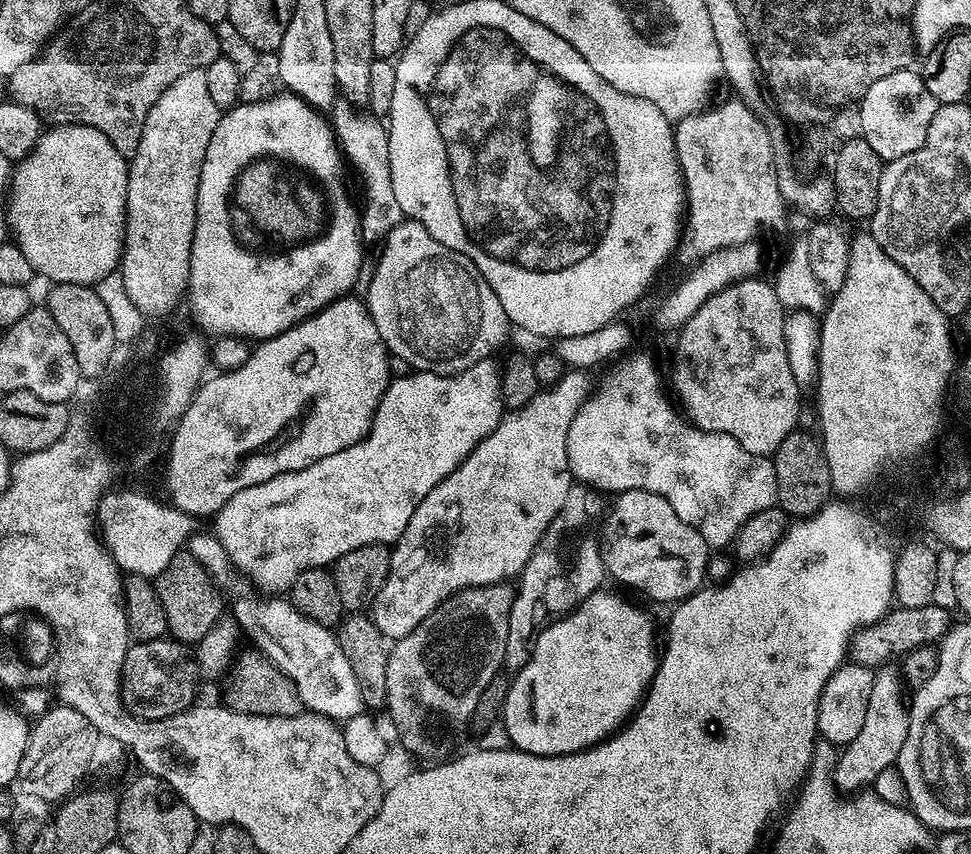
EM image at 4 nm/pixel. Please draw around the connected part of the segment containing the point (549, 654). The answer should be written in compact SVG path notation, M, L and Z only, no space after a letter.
M597 590L590 593L578 607L567 614L561 615L559 618L553 619L551 623L545 626L538 634L530 662L526 662L524 669L511 677L509 692L506 694L502 711L502 719L506 726L506 734L510 734L512 739L513 748L530 754L538 754L539 756L565 756L571 752L582 752L584 749L594 748L608 739L640 707L640 701L644 699L644 693L647 692L648 685L652 683L656 674L656 665L658 663L656 628L652 625L651 618L638 605L631 604L628 600L623 600L616 592L604 591Z

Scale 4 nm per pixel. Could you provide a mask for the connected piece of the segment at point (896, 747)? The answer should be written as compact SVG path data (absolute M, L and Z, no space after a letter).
M884 666L874 674L874 684L870 690L869 705L866 706L865 724L854 741L843 747L837 757L833 776L837 787L844 792L854 792L875 783L878 774L893 767L909 729L909 714L906 696L902 694L904 684L898 670Z

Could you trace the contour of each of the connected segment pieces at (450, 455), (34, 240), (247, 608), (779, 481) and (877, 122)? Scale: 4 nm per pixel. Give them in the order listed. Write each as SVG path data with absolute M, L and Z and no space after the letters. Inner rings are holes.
M492 358L479 360L474 362L474 366L450 376L440 376L437 372L413 370L409 376L395 377L389 383L388 389L384 391L380 399L380 405L376 407L371 428L354 446L350 446L346 450L338 450L338 454L330 454L326 458L315 460L310 466L306 466L297 472L284 472L282 475L270 478L258 486L238 490L238 494L231 496L218 509L214 517L214 523L216 523L214 533L218 541L225 547L229 565L233 569L236 567L250 583L265 588L268 591L265 593L284 594L291 589L294 578L298 578L300 572L305 572L311 568L328 568L334 565L342 555L354 550L356 547L366 546L367 544L384 544L387 546L395 544L402 534L402 530L406 530L406 526L410 526L410 518L414 518L414 510L422 502L422 498L426 498L426 494L430 494L430 490L434 490L434 486L441 484L476 449L478 442L482 442L498 427L505 415L504 399L500 397L502 368L499 363L496 365L494 361L495 359Z
M61 124L52 126L41 135L38 143L30 149L27 156L15 165L10 176L10 191L12 197L8 200L8 224L12 227L11 239L30 262L33 273L37 277L45 276L52 284L87 284L94 286L100 280L107 278L110 273L117 271L120 256L124 252L124 223L126 222L126 190L128 189L129 161L102 134L102 130L94 130L81 124Z
M274 596L264 599L268 600L240 599L234 608L234 616L256 642L255 647L291 678L305 709L337 722L348 722L344 720L364 710L361 687L335 633L306 618L287 599Z
M803 430L790 433L771 457L776 475L776 504L792 518L811 518L834 496L830 466L824 457L821 441L813 433L812 436Z
M903 68L894 74L886 74L886 78L874 82L858 102L859 135L870 142L874 154L878 154L881 160L902 158L902 154L910 154L926 142L926 130L930 130L930 118L934 118L937 107L934 94L926 90L924 77L919 71Z

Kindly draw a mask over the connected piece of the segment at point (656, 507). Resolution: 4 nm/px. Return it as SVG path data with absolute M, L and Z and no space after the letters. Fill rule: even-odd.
M630 490L619 493L615 500L616 505L607 509L606 519L598 532L600 557L604 559L607 575L611 579L613 576L618 583L628 588L645 592L652 600L679 602L697 591L705 583L710 559L710 549L702 534L698 534L694 526L682 522L682 518L674 514L674 506L670 506L670 502L658 494L650 494L646 490Z

